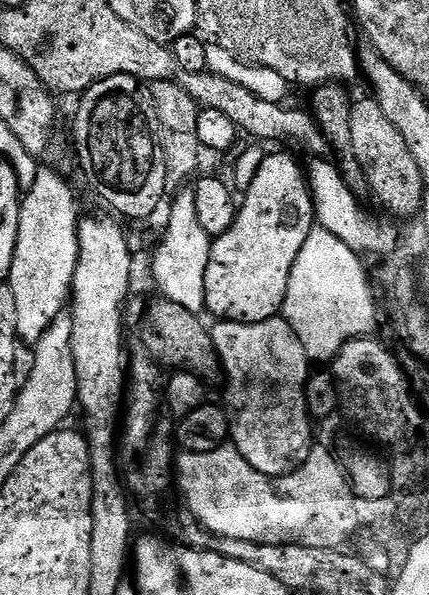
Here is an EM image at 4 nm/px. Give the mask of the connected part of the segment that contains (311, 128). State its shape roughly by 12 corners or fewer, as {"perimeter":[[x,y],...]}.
{"perimeter":[[211,72],[181,73],[201,109],[261,143],[330,152],[312,112],[267,103]]}

